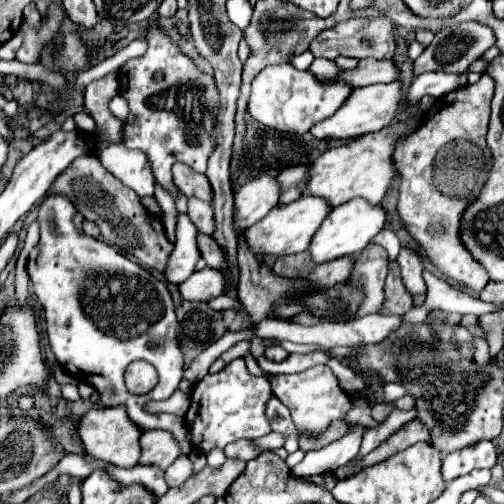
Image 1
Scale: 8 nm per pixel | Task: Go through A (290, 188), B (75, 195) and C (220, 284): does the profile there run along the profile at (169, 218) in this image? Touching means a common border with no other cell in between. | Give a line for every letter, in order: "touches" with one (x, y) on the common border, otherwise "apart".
A: apart
B: touches (164, 231)
C: apart

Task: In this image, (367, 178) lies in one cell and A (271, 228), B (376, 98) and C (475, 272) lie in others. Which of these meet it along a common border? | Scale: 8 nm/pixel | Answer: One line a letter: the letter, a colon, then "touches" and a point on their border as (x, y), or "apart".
A: touches (321, 196)
B: touches (367, 132)
C: touches (398, 144)

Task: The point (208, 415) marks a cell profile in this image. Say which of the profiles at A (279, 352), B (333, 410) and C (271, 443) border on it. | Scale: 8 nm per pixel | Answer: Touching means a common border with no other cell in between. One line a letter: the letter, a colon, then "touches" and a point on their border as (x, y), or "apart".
A: apart
B: touches (258, 375)
C: touches (260, 436)

